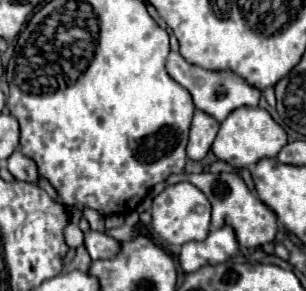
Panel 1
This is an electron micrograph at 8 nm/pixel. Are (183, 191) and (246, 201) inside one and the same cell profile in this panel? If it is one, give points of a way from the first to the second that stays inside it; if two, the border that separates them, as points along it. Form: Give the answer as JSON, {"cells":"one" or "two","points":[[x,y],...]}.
{"cells":"two","points":[[189,181],[192,184],[195,184],[208,197],[208,200],[210,201],[211,229]]}

